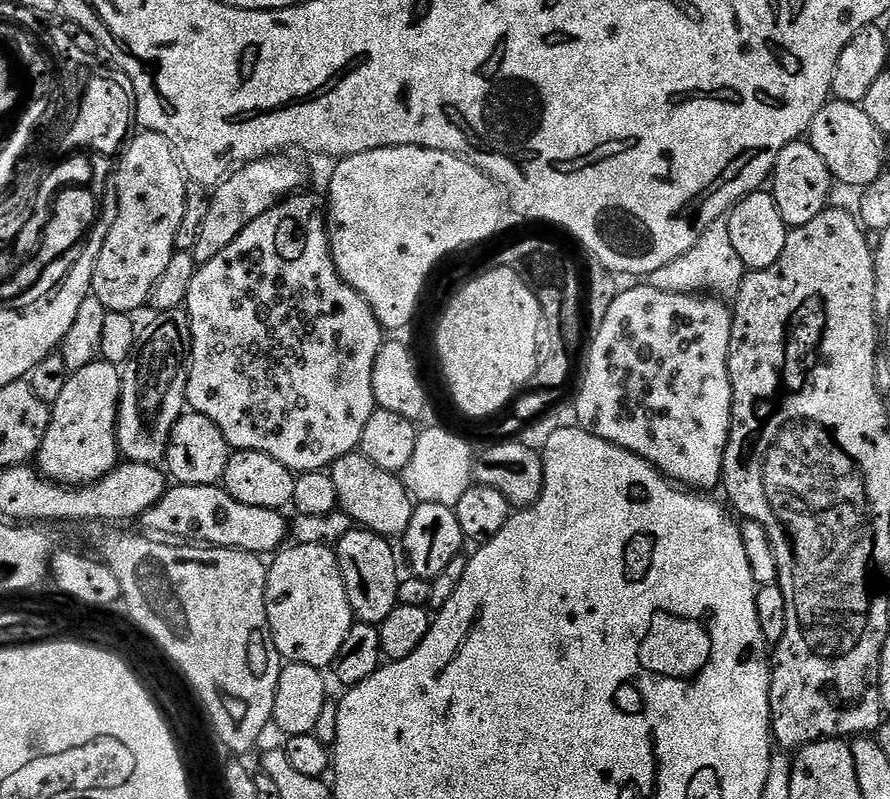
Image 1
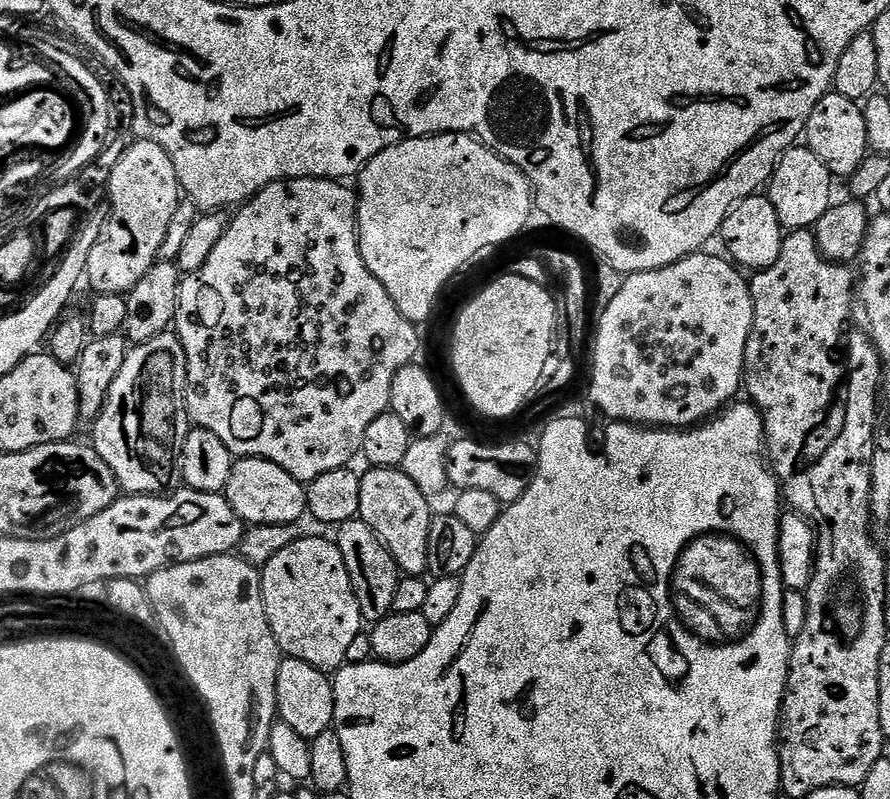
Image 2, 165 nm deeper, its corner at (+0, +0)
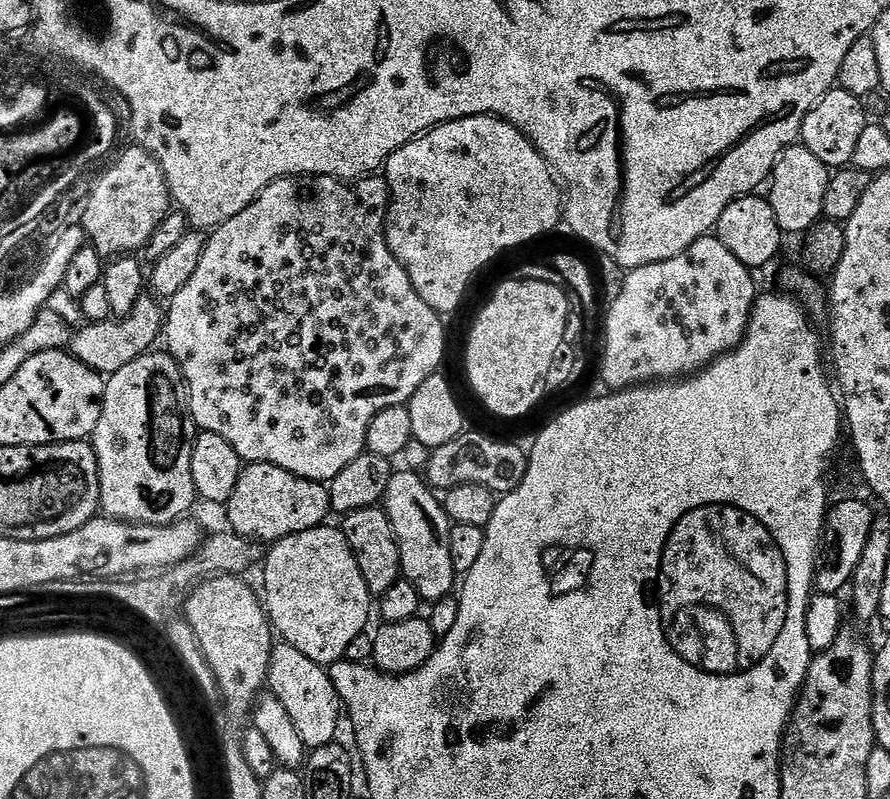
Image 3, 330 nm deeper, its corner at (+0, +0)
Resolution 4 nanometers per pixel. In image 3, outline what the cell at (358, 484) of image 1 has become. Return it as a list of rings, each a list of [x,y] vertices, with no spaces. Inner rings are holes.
[[[393,471],[382,507],[390,518],[390,526],[394,526],[403,579],[411,582],[424,602],[435,602],[453,595],[458,584],[458,573],[450,558],[453,523],[445,514],[437,493],[428,487],[425,477],[418,472]]]

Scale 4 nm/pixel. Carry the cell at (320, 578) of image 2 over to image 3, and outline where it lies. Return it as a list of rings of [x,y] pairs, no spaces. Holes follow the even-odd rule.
[[[321,526],[319,528],[311,528],[310,530],[302,530],[298,534],[290,534],[286,538],[277,540],[275,544],[267,549],[266,555],[262,560],[262,569],[264,568],[264,592],[262,588],[262,603],[265,612],[268,613],[269,621],[274,629],[275,635],[281,641],[290,646],[294,646],[294,650],[298,650],[301,654],[306,654],[306,658],[310,658],[310,662],[318,662],[325,666],[331,666],[344,659],[346,654],[346,646],[350,646],[350,642],[354,642],[354,638],[358,638],[358,634],[362,634],[369,627],[368,615],[373,615],[374,598],[370,594],[370,590],[366,586],[366,578],[362,578],[362,570],[358,570],[358,562],[354,558],[354,554],[350,550],[350,546],[346,542],[343,531],[339,527],[328,528],[329,526]]]

